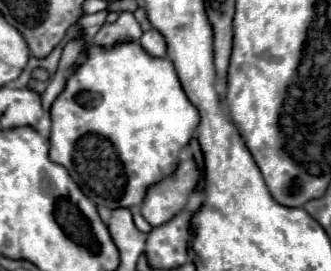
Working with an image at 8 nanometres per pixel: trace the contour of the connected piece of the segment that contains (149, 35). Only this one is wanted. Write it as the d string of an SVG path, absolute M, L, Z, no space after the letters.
M150 29L150 31L146 31L146 33L142 35L140 45L142 45L144 51L146 51L148 55L152 55L152 57L166 57L166 41L164 41L164 37L162 37L158 31L154 31L154 29Z

